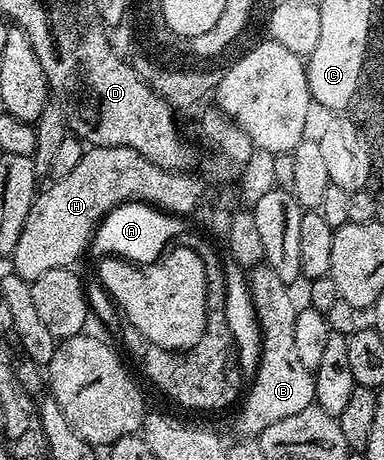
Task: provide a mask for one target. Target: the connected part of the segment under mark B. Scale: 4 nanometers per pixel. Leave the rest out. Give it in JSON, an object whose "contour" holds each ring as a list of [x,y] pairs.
{"contour":[[[263,262],[257,268],[249,269],[248,279],[252,302],[255,304],[256,318],[262,331],[262,356],[259,358],[258,372],[252,377],[254,385],[245,393],[242,404],[242,417],[238,420],[241,435],[246,438],[257,437],[264,426],[280,422],[291,414],[300,414],[300,410],[314,404],[314,374],[300,362],[296,350],[295,327],[299,305],[294,304],[291,285],[284,282]]]}

